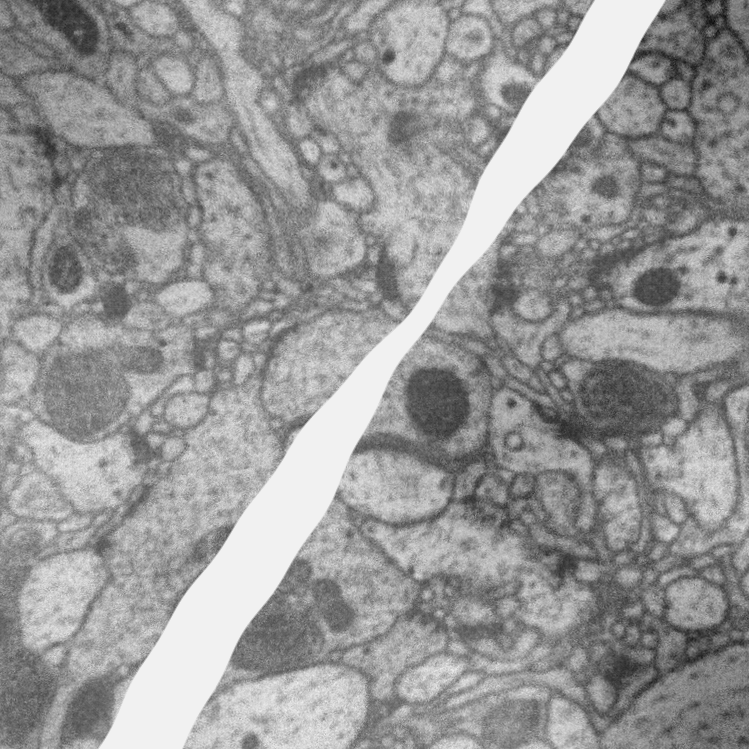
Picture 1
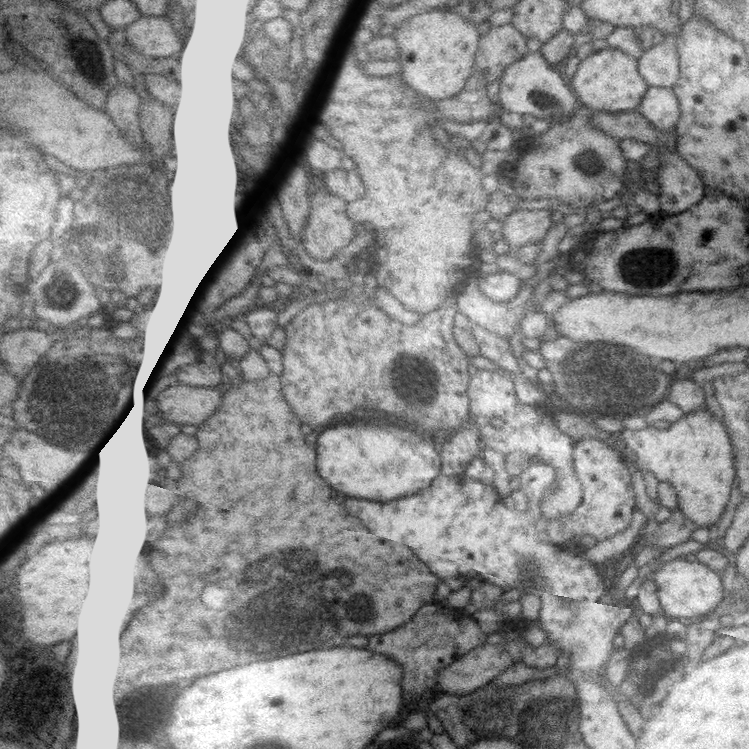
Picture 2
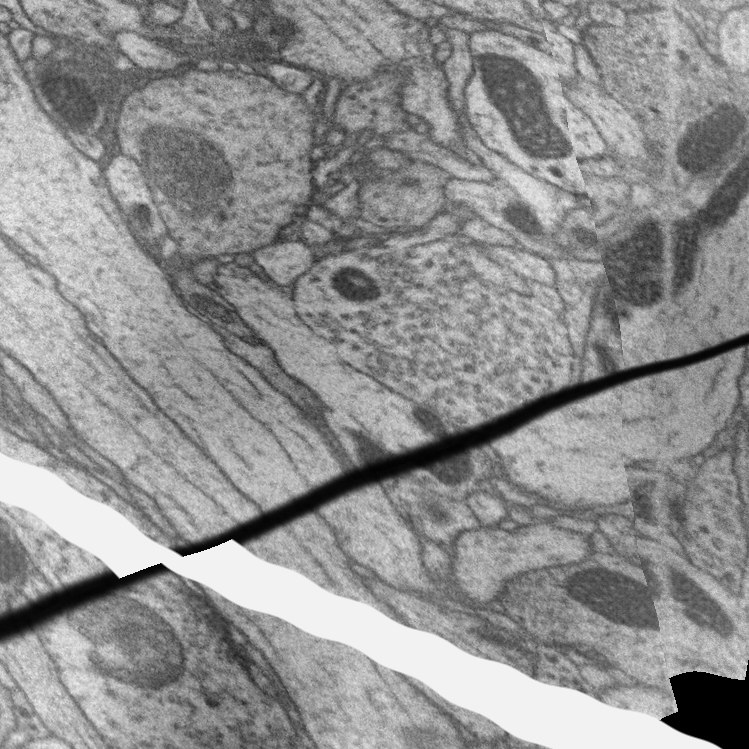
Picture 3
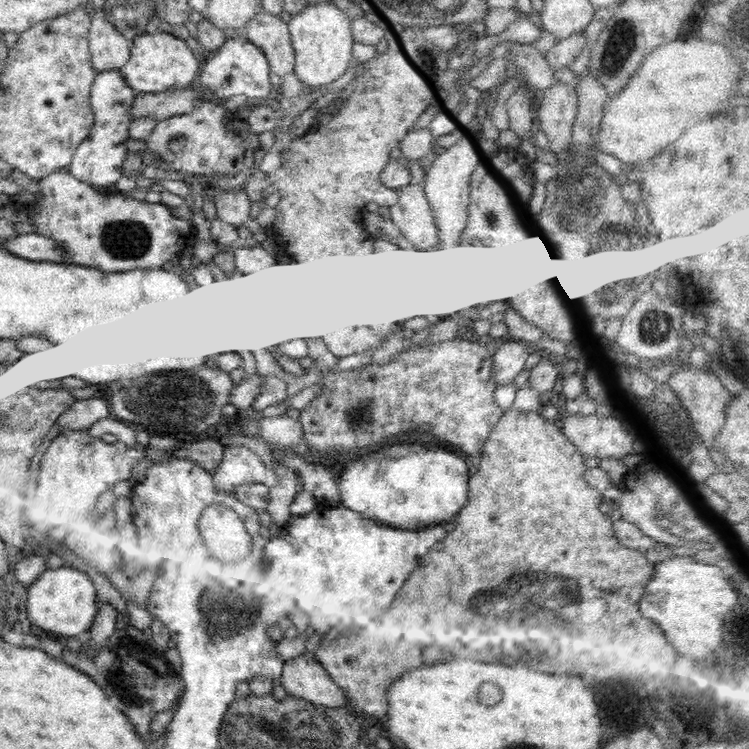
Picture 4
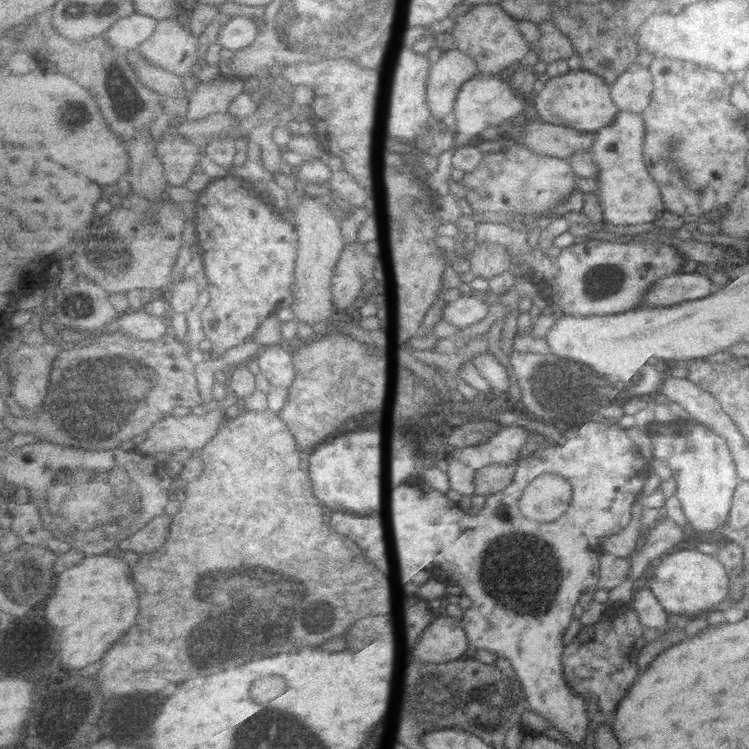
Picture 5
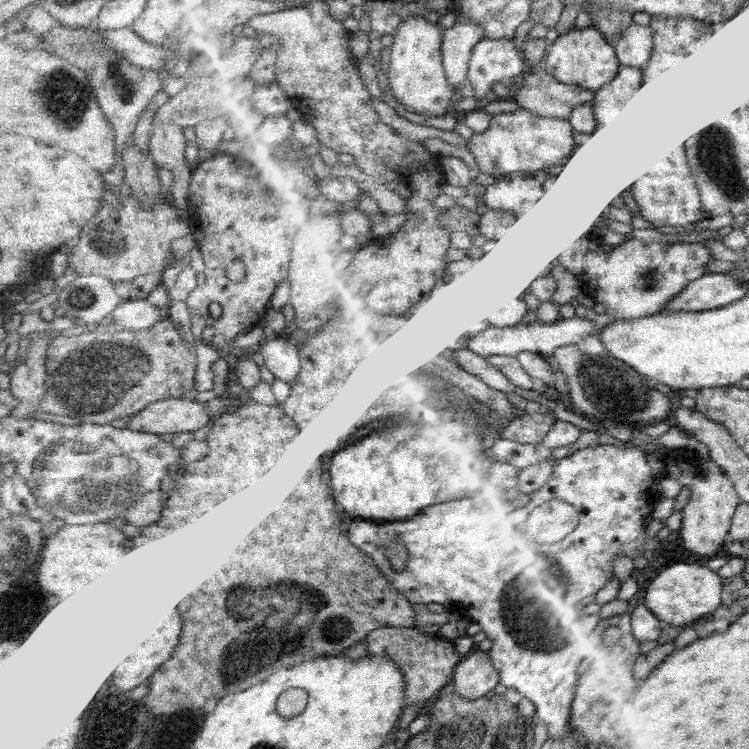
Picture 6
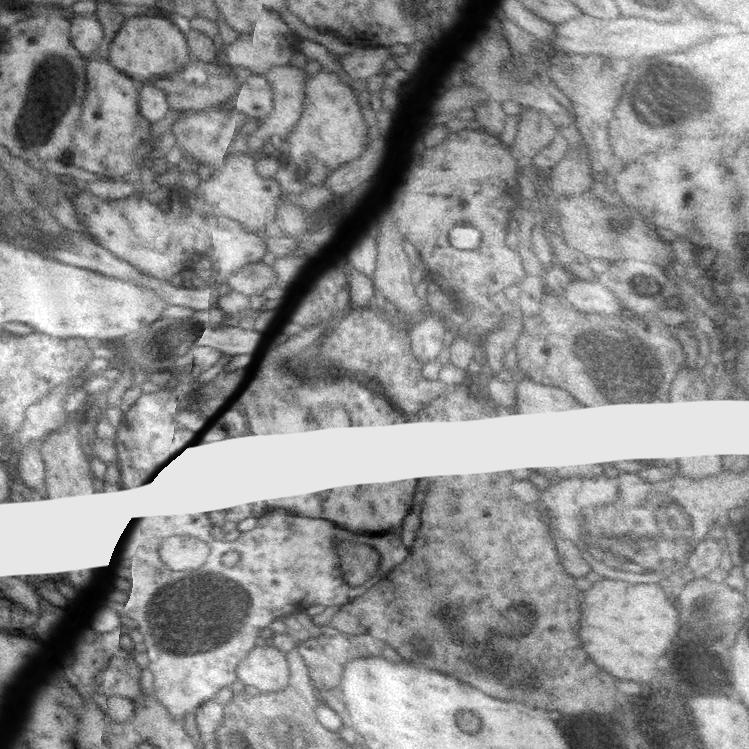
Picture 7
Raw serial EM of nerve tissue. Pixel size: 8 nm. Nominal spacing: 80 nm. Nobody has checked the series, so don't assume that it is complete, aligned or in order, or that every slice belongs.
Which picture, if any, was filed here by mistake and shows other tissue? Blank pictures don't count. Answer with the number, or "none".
3

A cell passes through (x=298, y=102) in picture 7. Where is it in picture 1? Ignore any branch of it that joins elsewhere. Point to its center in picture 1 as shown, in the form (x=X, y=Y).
(x=470, y=39)

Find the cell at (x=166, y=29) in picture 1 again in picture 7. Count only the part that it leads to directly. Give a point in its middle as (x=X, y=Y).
(x=544, y=0)

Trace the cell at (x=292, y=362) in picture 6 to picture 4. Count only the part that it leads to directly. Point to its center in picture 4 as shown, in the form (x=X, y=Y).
(x=508, y=360)

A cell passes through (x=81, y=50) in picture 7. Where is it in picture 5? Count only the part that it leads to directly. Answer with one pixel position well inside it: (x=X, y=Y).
(x=634, y=93)

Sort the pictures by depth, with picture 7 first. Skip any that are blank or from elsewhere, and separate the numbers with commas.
7, 6, 5, 4, 2, 1

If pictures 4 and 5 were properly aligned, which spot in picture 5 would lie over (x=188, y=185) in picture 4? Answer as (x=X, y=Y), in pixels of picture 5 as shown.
(x=541, y=228)

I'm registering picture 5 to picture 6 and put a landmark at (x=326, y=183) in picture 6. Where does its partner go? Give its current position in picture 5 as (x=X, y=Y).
(x=357, y=226)

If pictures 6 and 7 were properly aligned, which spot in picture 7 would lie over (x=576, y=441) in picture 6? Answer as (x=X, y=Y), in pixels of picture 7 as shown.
(x=190, y=428)

